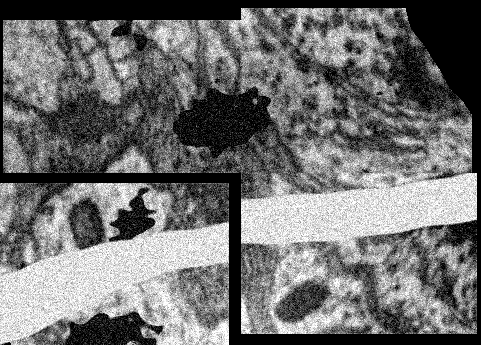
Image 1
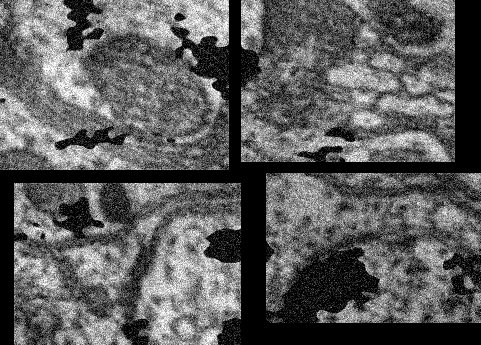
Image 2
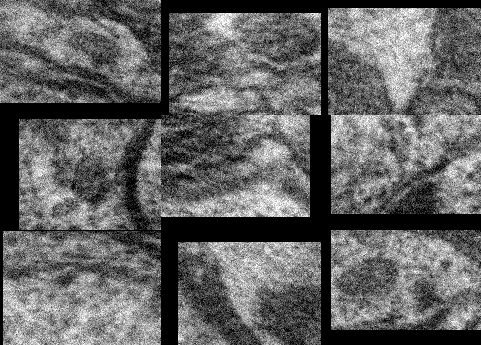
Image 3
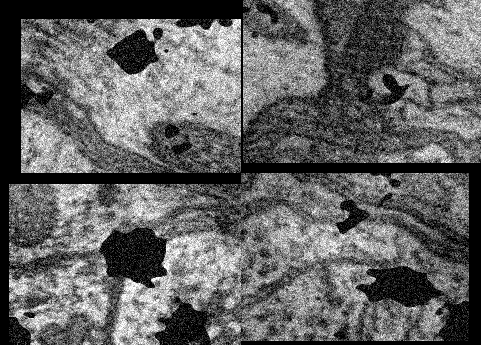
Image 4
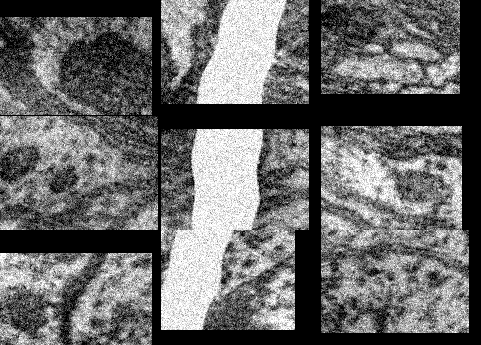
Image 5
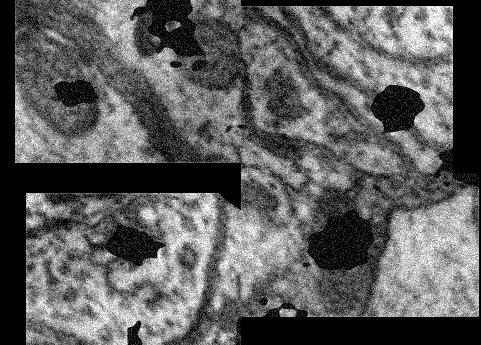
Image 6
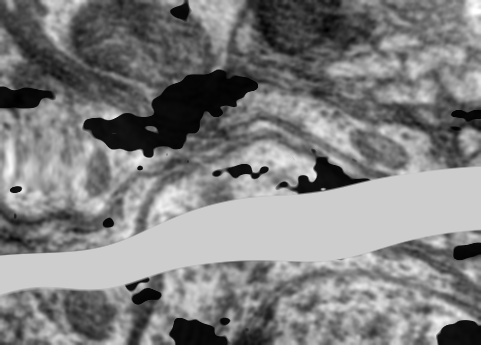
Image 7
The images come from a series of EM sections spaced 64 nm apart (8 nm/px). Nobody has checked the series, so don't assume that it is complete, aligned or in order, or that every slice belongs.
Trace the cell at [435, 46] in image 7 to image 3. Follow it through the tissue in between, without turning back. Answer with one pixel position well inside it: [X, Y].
[301, 86]

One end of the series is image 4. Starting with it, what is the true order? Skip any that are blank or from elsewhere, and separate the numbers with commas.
4, 1, 6, 2, 3, 5, 7

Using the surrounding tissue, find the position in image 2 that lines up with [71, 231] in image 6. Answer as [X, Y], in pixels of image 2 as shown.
[273, 290]

